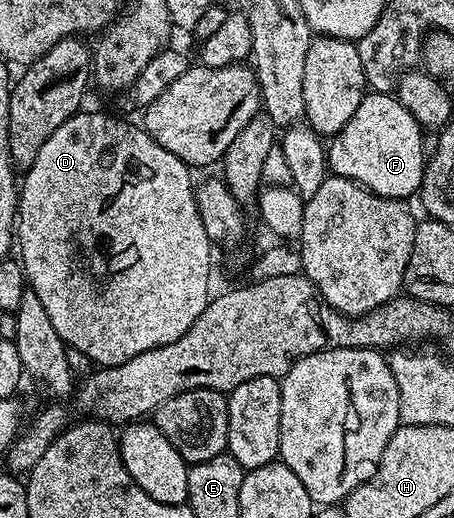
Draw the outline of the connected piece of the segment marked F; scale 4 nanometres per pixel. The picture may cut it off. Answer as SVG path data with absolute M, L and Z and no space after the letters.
M368 92L364 94L361 104L357 104L357 112L349 116L349 124L341 128L330 139L326 147L326 161L331 174L353 180L371 190L377 196L386 198L410 199L410 194L420 189L423 184L423 168L425 165L425 150L423 154L423 134L419 122L409 116L409 108L399 103L394 93L377 94Z

